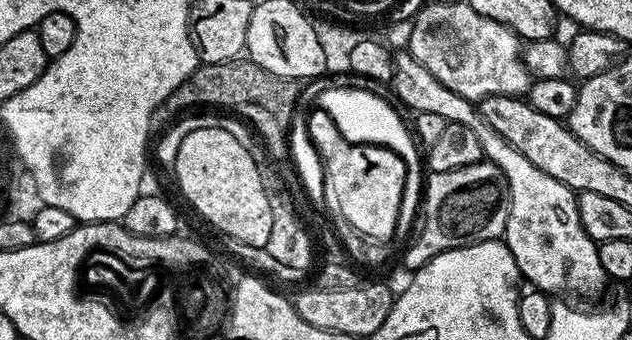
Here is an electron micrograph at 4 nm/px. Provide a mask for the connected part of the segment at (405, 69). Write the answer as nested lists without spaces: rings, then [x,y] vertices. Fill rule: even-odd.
[[[396,53],[393,61],[395,94],[411,112],[433,112],[448,122],[473,128],[473,132],[477,132],[477,140],[481,140],[484,159],[497,164],[507,178],[509,216],[502,241],[506,242],[509,252],[513,252],[520,275],[526,281],[528,278],[531,281],[528,283],[534,289],[542,290],[548,296],[576,294],[579,298],[591,298],[601,293],[609,285],[609,279],[605,268],[601,268],[597,243],[579,222],[576,191],[561,184],[561,180],[553,180],[553,176],[545,176],[541,168],[533,168],[533,164],[529,164],[529,160],[525,160],[517,148],[510,146],[504,138],[497,136],[497,132],[493,132],[493,128],[489,128],[489,124],[485,124],[472,99],[463,98],[445,88],[445,84],[441,84],[433,72],[429,72],[429,68],[425,68],[425,64],[421,64],[411,53]]]

